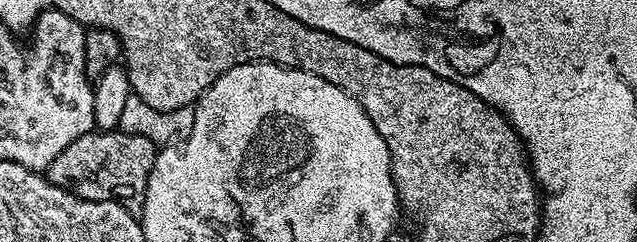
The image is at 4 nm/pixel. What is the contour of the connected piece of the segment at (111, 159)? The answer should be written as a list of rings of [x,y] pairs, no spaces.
[[[98,130],[80,136],[52,160],[52,164],[44,171],[44,177],[56,188],[64,188],[70,194],[93,202],[118,202],[127,212],[135,216],[141,215],[144,200],[148,192],[148,176],[152,172],[152,164],[156,153],[156,144],[144,136],[123,134],[118,130]]]

